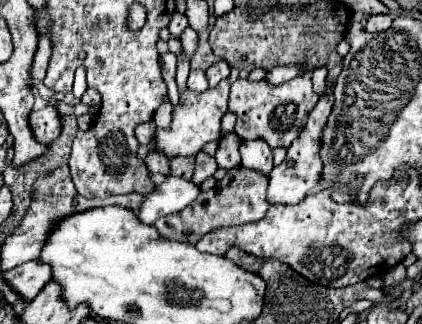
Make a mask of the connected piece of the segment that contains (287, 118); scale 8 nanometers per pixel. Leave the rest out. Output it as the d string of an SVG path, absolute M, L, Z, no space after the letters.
M312 72L308 76L284 82L276 88L270 88L264 80L250 82L246 78L238 78L230 88L228 112L236 114L234 132L240 136L240 140L262 138L264 142L268 142L270 148L288 148L294 142L294 138L302 132L310 110L318 102L318 96L312 90L310 76Z

